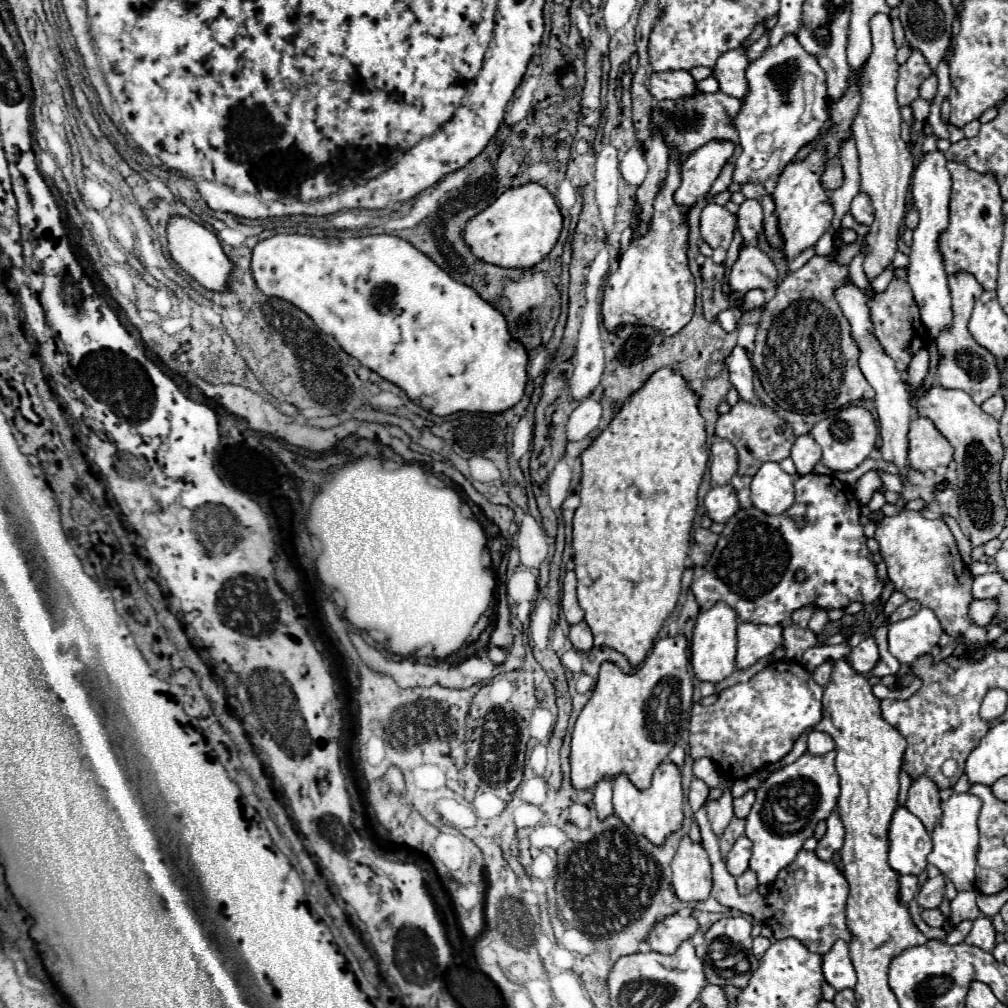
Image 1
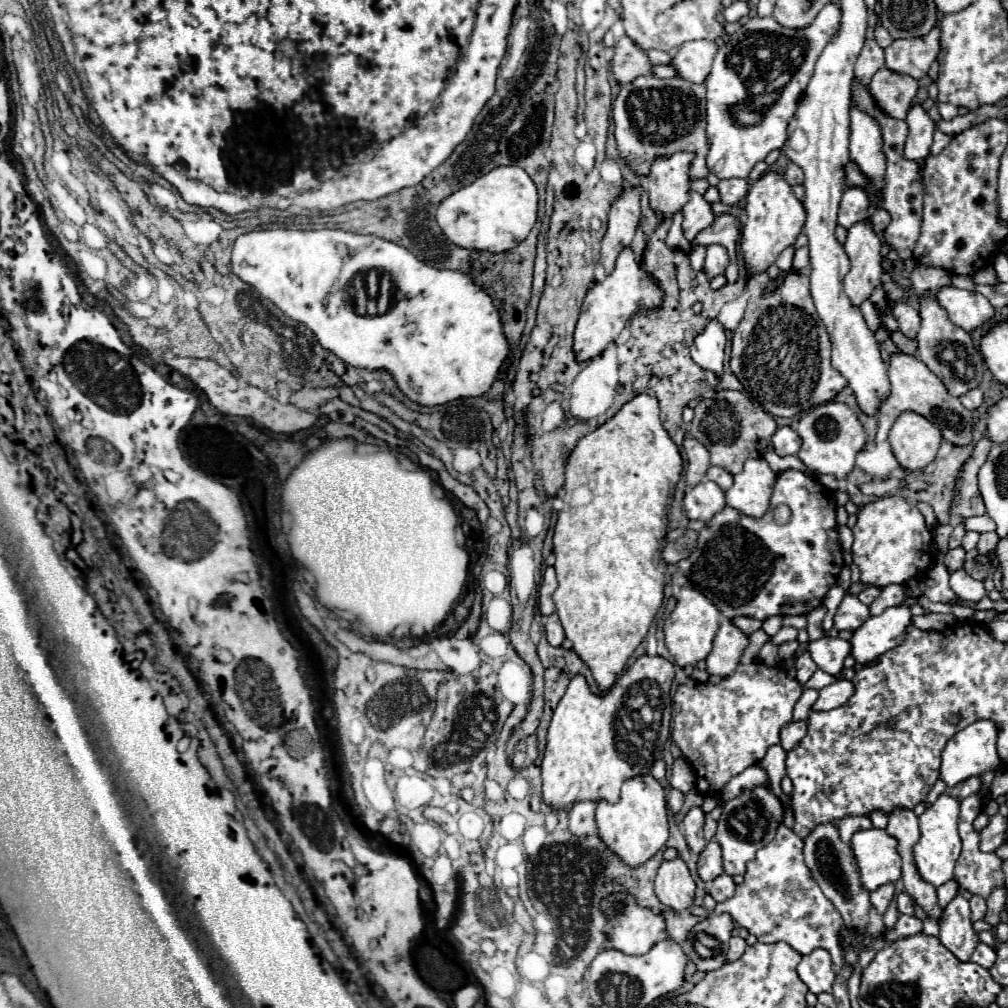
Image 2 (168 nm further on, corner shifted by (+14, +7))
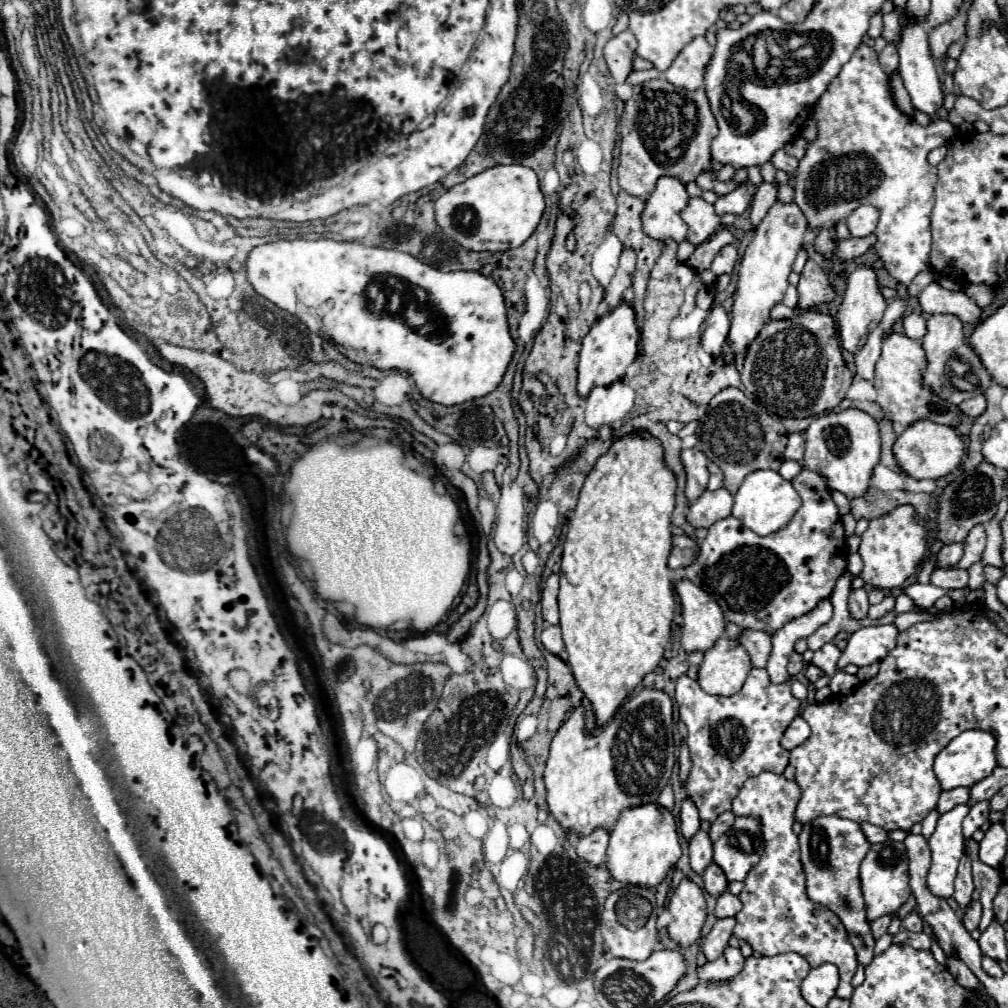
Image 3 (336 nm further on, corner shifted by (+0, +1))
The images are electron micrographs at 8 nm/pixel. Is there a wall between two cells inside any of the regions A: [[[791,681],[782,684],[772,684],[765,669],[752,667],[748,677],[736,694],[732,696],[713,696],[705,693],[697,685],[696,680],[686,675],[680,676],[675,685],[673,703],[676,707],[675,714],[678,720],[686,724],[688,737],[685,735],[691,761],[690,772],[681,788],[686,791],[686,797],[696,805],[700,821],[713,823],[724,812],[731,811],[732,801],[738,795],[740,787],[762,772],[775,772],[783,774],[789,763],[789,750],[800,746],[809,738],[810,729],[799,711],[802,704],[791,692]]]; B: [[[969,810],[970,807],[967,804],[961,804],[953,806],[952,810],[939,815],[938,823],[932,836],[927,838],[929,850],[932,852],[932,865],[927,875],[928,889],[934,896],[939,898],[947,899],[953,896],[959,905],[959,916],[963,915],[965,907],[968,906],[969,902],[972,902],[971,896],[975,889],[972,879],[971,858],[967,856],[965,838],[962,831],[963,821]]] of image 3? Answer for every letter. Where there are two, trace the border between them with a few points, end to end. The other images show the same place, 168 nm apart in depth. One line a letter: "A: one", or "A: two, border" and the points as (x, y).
A: two, border (798, 715), (780, 735), (779, 743), (788, 751)
B: two, border (965, 849), (959, 857), (956, 868), (953, 880), (953, 895)

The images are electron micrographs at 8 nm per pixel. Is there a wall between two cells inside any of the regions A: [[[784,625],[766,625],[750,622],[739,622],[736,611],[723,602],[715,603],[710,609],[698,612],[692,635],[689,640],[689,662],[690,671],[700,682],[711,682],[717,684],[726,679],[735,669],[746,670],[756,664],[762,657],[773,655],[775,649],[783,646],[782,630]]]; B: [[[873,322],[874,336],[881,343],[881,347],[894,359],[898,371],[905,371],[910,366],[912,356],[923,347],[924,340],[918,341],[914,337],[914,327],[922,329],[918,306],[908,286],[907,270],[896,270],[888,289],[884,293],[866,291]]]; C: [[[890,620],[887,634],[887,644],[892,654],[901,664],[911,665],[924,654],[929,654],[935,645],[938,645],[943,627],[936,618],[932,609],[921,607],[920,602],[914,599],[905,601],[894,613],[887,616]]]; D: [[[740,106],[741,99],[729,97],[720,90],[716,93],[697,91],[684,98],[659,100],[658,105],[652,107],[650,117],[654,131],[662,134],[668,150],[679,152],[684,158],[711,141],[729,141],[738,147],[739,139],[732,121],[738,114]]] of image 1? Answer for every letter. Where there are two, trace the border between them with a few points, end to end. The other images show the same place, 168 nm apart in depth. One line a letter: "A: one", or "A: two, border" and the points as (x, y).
A: two, border (739, 622), (736, 627), (736, 668)
B: one
C: two, border (921, 607), (910, 616), (891, 623)
D: one

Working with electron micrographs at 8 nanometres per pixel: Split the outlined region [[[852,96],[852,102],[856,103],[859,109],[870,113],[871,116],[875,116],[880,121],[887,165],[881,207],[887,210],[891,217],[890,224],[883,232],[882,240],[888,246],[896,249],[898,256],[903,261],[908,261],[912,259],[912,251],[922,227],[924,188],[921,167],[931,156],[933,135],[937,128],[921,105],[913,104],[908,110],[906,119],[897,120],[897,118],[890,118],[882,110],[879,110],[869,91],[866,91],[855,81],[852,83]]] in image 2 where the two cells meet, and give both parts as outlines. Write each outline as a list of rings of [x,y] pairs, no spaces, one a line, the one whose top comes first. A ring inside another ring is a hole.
[[[852,83],[853,103],[858,105],[858,108],[871,116],[878,118],[881,125],[883,135],[883,150],[886,153],[886,172],[885,186],[883,190],[883,202],[881,207],[887,210],[891,217],[891,222],[883,232],[882,240],[888,246],[897,250],[898,256],[903,261],[912,259],[912,251],[920,235],[923,217],[923,179],[921,167],[911,160],[904,158],[904,145],[908,137],[908,126],[905,120],[897,120],[890,118],[884,114],[879,107],[875,106],[875,101],[871,97],[869,91],[862,88],[858,83]]]
[[[912,105],[906,115],[908,137],[904,145],[904,158],[922,167],[926,159],[931,156],[935,124],[921,105]]]

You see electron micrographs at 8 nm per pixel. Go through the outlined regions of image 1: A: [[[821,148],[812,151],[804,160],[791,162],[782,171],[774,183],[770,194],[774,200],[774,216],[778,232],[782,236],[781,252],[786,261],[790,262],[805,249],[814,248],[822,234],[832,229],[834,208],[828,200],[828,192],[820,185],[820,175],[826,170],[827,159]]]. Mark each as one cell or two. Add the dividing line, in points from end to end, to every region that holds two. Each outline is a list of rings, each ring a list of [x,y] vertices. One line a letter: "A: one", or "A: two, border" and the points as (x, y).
A: one

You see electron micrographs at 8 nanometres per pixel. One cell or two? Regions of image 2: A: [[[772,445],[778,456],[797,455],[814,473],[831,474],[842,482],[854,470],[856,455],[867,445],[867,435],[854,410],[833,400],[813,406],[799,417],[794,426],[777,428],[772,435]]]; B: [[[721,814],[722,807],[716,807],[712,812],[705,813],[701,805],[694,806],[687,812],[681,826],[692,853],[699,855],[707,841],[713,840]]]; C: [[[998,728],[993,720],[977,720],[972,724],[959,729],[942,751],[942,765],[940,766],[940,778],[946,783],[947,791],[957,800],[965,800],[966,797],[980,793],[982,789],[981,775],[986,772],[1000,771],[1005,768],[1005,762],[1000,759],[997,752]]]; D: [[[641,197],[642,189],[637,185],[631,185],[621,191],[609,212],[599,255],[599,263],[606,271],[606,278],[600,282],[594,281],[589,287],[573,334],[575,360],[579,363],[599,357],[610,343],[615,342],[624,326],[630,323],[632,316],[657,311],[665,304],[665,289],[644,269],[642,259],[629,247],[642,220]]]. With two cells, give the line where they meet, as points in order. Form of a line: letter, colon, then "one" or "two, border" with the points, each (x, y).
A: two, border (794, 426), (794, 430), (801, 439), (801, 446), (796, 452), (797, 454)
B: two, border (706, 813), (702, 824), (702, 833), (707, 840)
C: two, border (979, 776), (972, 775), (952, 787), (947, 787)
D: two, border (628, 247), (625, 247), (617, 255), (613, 268), (606, 275)

